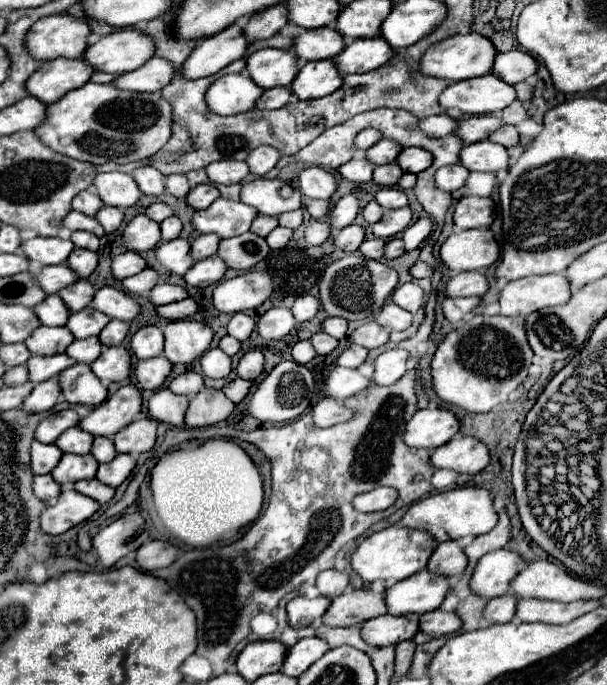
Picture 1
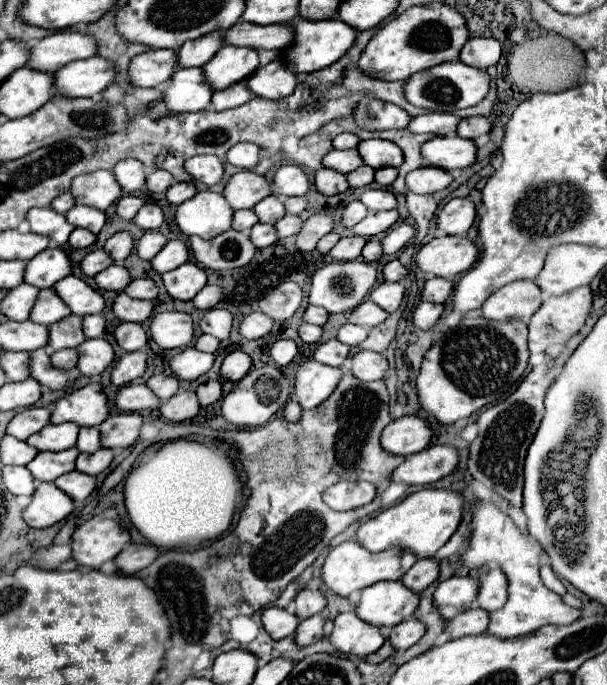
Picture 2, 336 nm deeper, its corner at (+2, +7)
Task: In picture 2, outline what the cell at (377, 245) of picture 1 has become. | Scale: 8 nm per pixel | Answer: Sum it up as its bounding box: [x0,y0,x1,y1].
[328,236,366,260]

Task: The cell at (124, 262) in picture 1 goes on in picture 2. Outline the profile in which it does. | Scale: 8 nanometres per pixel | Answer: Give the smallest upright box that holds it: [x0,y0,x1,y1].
[82,250,114,276]

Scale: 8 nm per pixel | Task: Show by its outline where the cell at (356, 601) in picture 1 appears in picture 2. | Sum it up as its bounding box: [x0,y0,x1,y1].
[294,614,326,646]

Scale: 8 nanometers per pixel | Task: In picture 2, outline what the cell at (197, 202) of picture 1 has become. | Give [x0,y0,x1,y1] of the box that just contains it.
[166,182,198,206]

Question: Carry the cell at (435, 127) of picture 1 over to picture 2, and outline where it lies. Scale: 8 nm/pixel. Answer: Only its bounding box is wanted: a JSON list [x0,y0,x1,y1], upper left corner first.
[354,100,412,130]

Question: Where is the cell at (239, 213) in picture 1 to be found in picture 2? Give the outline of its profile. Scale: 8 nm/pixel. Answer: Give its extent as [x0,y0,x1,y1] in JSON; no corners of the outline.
[176,192,234,240]

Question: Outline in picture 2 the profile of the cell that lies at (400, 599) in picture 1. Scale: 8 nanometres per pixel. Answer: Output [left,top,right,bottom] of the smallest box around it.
[356,580,420,628]

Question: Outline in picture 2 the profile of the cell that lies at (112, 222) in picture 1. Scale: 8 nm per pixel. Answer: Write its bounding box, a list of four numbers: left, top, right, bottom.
[66,206,106,234]

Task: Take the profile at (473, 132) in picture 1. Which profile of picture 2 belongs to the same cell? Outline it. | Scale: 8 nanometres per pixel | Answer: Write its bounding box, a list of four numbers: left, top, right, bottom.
[408,112,460,136]

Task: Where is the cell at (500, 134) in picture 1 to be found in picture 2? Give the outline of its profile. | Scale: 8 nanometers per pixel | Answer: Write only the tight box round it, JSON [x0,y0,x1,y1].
[458,116,492,140]

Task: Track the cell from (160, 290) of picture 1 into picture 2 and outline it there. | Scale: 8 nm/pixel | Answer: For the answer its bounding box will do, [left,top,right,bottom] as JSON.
[126,278,158,300]

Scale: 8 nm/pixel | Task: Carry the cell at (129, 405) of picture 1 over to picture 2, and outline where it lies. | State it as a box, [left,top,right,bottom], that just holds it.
[52,384,108,426]

